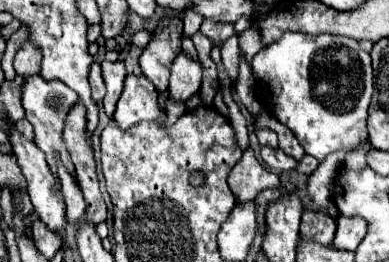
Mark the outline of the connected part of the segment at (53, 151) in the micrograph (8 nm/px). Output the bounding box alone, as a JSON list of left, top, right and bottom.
[22,75,80,179]

